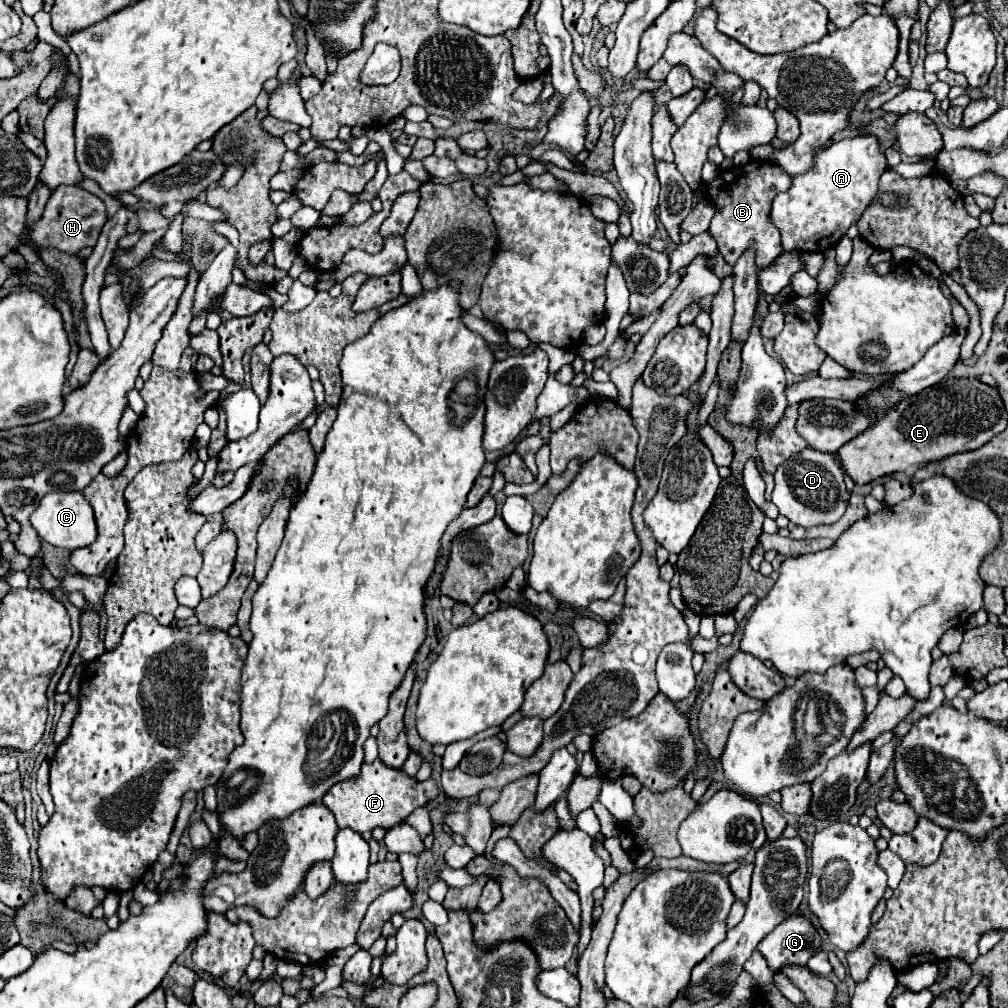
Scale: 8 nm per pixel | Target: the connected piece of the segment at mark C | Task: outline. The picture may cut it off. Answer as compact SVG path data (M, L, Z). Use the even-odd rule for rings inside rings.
M81 492L47 494L39 502L37 510L31 514L31 526L37 530L41 540L45 540L51 546L59 546L59 548L67 548L67 550L77 550L77 548L89 546L97 538L97 524L95 524L93 508Z

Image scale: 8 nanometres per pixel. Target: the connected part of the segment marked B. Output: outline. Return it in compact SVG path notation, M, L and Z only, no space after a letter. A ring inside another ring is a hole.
M751 160L745 166L733 166L729 170L719 172L719 176L711 182L705 182L705 196L713 202L715 214L709 224L709 234L717 242L717 252L723 256L727 264L735 264L743 252L749 248L755 250L755 264L767 266L771 264L781 248L779 230L771 222L771 202L773 198L791 186L791 176L781 172L777 164Z

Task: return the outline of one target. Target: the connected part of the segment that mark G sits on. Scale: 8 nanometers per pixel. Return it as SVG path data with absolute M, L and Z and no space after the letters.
M793 914L783 924L779 924L775 932L761 940L757 950L767 960L767 966L773 972L779 972L783 966L807 964L807 960L819 952L819 946L821 936L811 926L811 922L799 914Z

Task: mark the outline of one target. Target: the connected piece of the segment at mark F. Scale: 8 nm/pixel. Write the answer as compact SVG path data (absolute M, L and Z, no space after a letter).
M375 760L371 764L363 764L361 776L337 782L323 796L323 804L333 812L337 826L341 830L351 828L363 834L363 832L371 832L375 826L393 828L395 824L403 822L415 808L425 806L435 796L437 796L437 786L433 778L425 782L417 782L415 778L409 778L405 772L389 768L381 760Z

